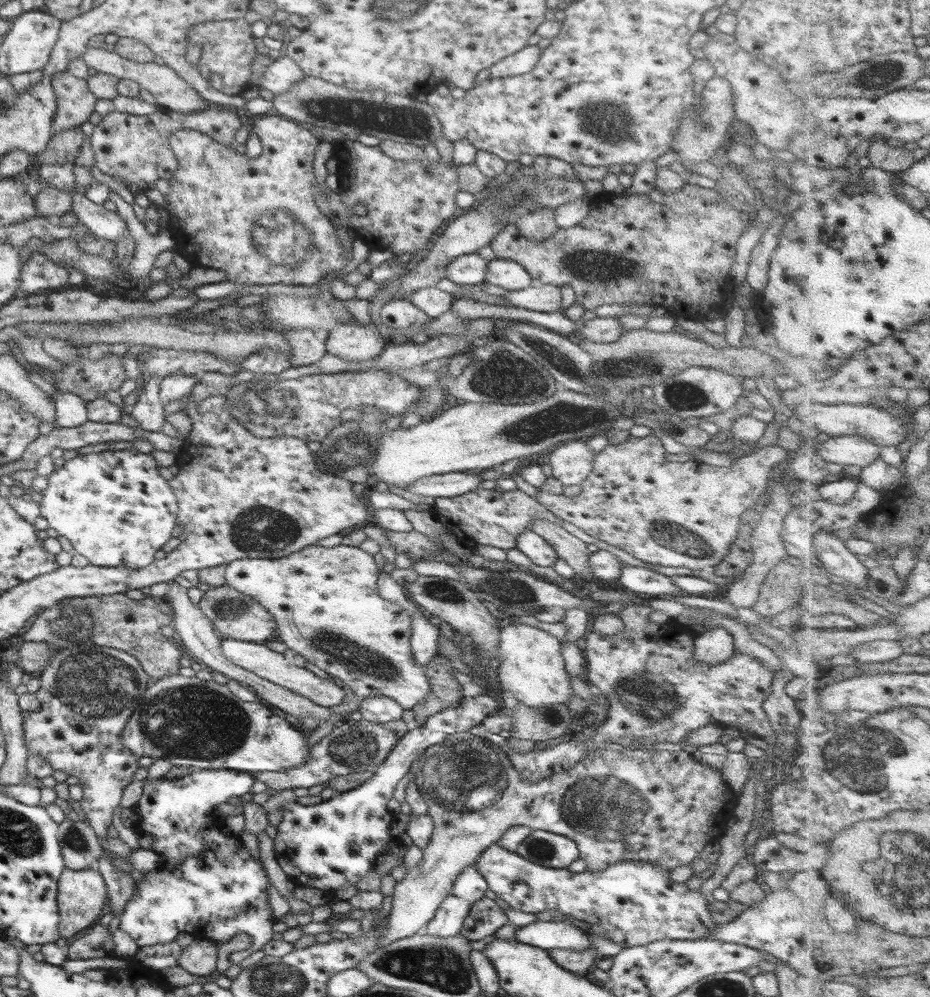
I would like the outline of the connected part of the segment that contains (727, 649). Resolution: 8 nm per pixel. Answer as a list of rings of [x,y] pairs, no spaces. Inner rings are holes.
[[[722,626],[705,627],[701,635],[694,637],[694,661],[714,665],[731,656],[733,637]]]

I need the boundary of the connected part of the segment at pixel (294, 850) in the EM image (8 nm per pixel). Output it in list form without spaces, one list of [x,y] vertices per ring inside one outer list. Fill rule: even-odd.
[[[487,692],[473,698],[461,697],[458,705],[444,708],[425,719],[422,725],[403,734],[371,778],[357,788],[338,793],[313,806],[300,806],[293,801],[283,803],[279,808],[283,812],[282,819],[272,840],[273,855],[281,871],[299,887],[322,890],[328,897],[342,886],[355,887],[361,877],[373,870],[377,856],[386,854],[385,848],[396,842],[389,833],[394,815],[386,810],[386,803],[392,798],[397,782],[411,769],[417,755],[429,746],[443,743],[451,734],[471,731],[485,717],[496,714],[497,707],[497,700]]]

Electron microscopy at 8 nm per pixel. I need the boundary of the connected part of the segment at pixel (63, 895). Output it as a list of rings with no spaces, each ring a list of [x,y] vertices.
[[[64,868],[56,886],[56,905],[59,913],[57,930],[60,936],[63,938],[73,936],[79,930],[87,928],[89,924],[93,924],[99,918],[101,908],[105,906],[106,894],[104,880],[96,871]]]

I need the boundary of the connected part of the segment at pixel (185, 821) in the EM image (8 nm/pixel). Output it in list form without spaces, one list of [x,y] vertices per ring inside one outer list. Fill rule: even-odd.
[[[199,769],[194,770],[190,775],[182,776],[182,778],[175,778],[171,780],[147,779],[145,781],[145,786],[143,786],[141,796],[139,800],[137,800],[136,805],[133,807],[133,810],[136,812],[136,816],[138,816],[136,831],[147,834],[147,836],[151,836],[151,845],[148,849],[156,855],[163,857],[163,864],[160,864],[157,868],[147,872],[145,876],[143,876],[143,880],[135,883],[135,890],[132,892],[131,898],[128,898],[126,906],[119,915],[118,920],[116,920],[114,923],[114,925],[118,927],[121,932],[125,932],[125,934],[127,934],[127,936],[129,936],[129,938],[131,938],[131,940],[137,944],[138,948],[171,942],[175,939],[175,936],[177,936],[179,932],[188,932],[192,936],[212,940],[217,947],[220,944],[223,944],[223,942],[227,942],[229,939],[233,938],[233,936],[241,934],[251,938],[252,941],[249,947],[240,952],[232,952],[227,954],[229,964],[239,965],[239,962],[241,962],[243,958],[247,958],[247,956],[249,956],[249,954],[252,952],[262,950],[263,945],[267,944],[267,942],[271,940],[271,936],[273,936],[271,926],[273,926],[273,920],[275,919],[271,914],[271,907],[269,907],[269,903],[267,903],[267,898],[269,898],[267,887],[270,884],[268,883],[268,878],[265,876],[265,872],[263,871],[262,863],[259,860],[254,860],[251,858],[251,856],[249,856],[247,848],[243,845],[238,837],[224,833],[223,830],[221,830],[220,822],[215,817],[215,812],[219,804],[227,803],[229,798],[241,797],[245,793],[251,792],[252,784],[254,782],[255,780],[253,779],[253,776],[251,776],[249,773],[241,773],[238,771],[224,769]]]

